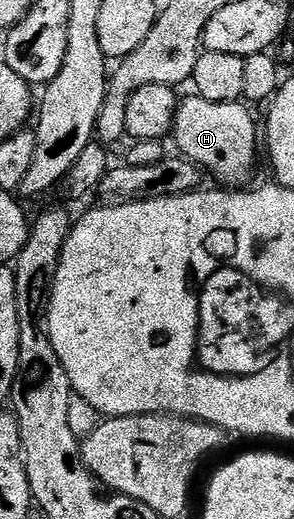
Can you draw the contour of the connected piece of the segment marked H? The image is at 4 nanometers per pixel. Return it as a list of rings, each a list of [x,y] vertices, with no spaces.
[[[190,94],[186,100],[184,97],[177,106],[171,133],[172,139],[177,139],[176,151],[208,175],[210,172],[221,186],[248,185],[245,183],[252,178],[257,164],[259,124],[244,106],[241,102],[211,102],[196,94]]]

